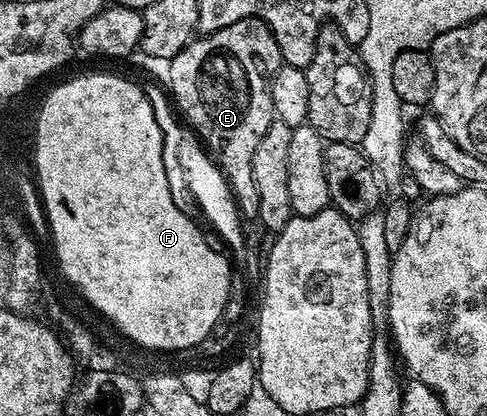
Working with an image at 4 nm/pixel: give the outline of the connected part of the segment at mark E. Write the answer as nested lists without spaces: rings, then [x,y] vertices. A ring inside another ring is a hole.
[[[255,17],[238,21],[213,35],[193,38],[167,64],[171,98],[224,175],[245,220],[258,216],[258,189],[254,189],[250,164],[258,141],[262,141],[274,118],[268,84],[281,65],[276,38]]]

